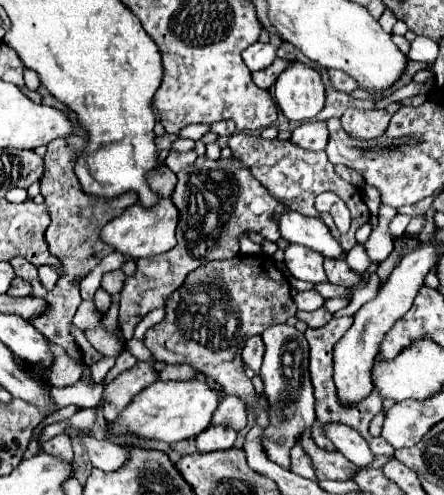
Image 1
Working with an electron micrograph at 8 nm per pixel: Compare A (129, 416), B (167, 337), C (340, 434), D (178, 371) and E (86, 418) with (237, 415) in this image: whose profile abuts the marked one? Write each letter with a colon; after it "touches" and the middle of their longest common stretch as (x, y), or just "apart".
A: touches (216, 409)
B: touches (239, 399)
C: apart
D: apart
E: apart

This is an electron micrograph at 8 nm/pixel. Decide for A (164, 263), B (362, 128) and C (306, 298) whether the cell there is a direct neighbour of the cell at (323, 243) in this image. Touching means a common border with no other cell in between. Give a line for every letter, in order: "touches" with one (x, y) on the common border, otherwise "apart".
A: touches (276, 222)
B: apart
C: apart

